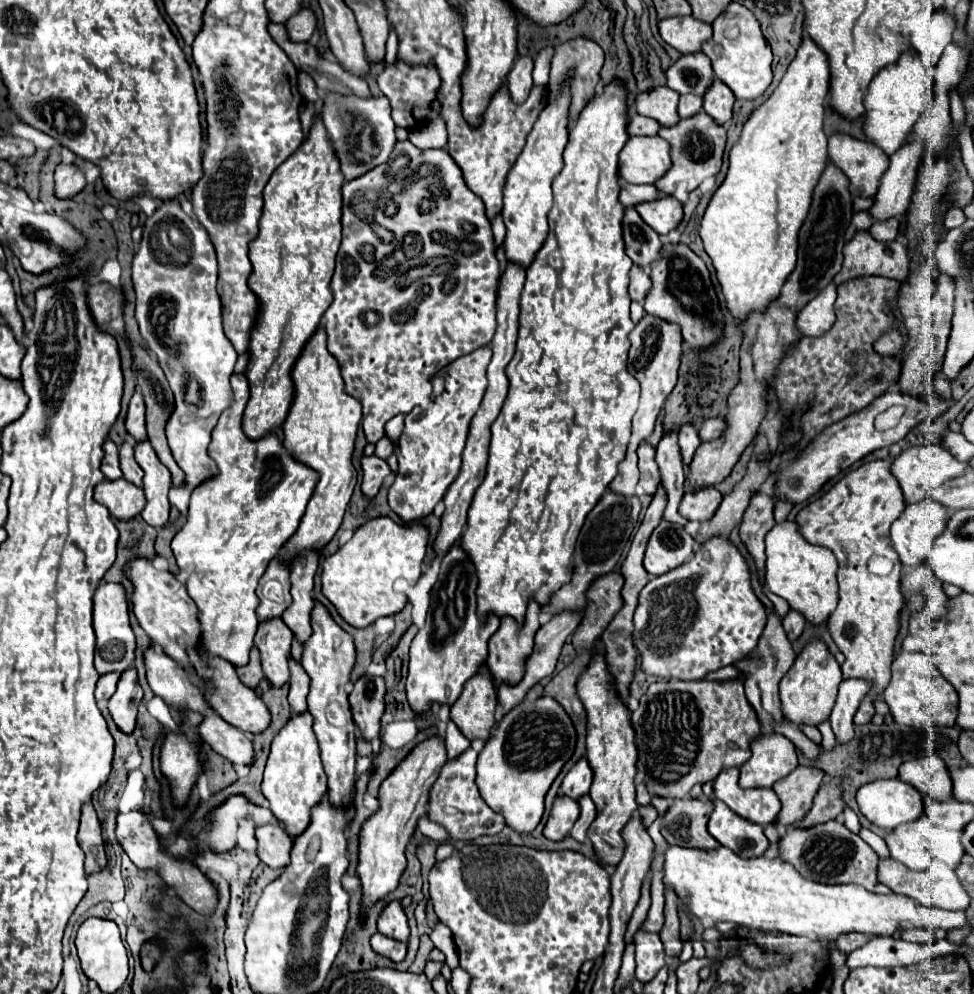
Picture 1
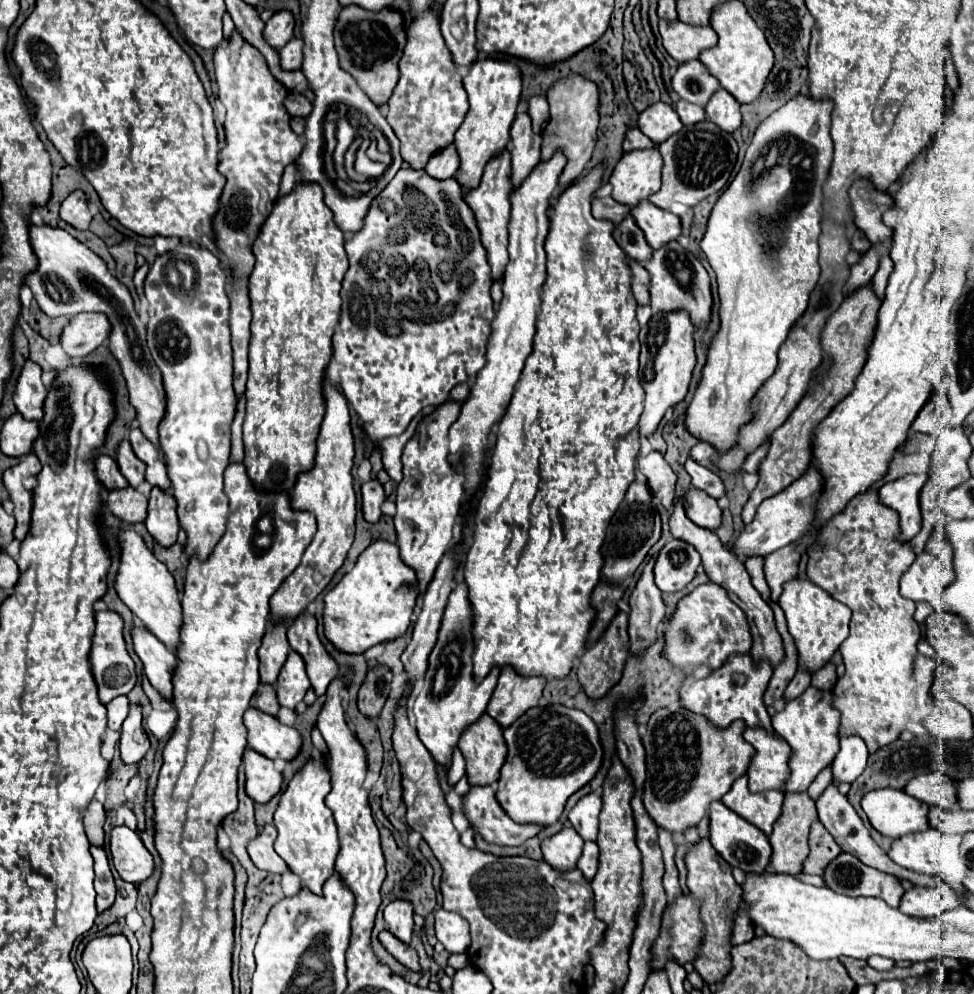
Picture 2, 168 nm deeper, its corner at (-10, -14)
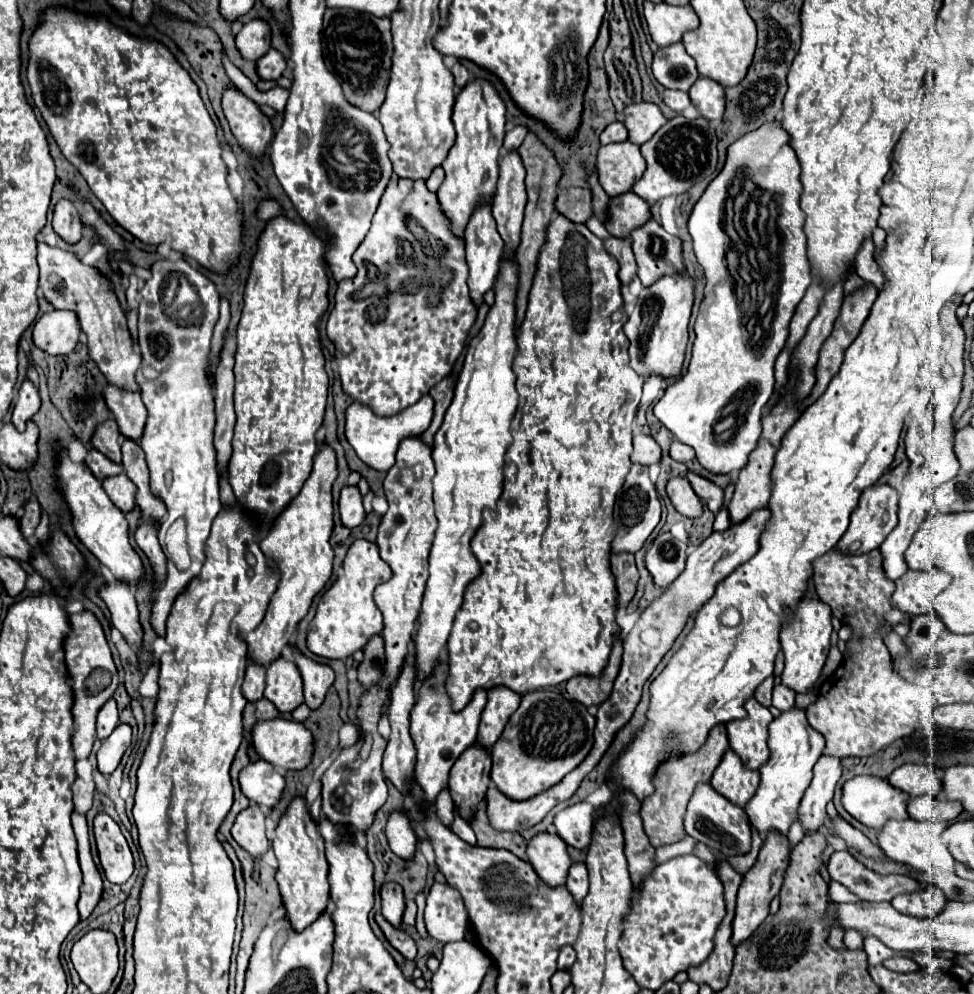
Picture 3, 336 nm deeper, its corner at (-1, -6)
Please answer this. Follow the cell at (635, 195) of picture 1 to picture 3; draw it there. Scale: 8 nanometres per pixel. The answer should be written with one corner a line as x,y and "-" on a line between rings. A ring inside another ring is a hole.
569,188
565,194
557,196
555,210
567,220
573,220
577,224
587,222
587,218
593,214
589,188

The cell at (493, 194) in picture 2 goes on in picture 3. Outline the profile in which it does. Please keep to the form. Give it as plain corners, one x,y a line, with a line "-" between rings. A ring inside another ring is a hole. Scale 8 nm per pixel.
479,206
465,230
465,260
469,266
469,278
467,278
467,286
469,286
469,296
473,300
473,304
479,308
483,304
483,296
487,290
493,288
495,278
497,278
497,268
499,268
499,260
503,254
503,240
493,224
493,216
491,216
491,208
489,206

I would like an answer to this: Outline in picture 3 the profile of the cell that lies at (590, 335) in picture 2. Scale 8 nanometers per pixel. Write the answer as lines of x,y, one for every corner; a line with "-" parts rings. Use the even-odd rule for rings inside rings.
557,216
547,230
547,242
541,248
539,254
539,266
537,274
533,280
533,288
529,292
529,306
525,320
519,330
517,338
517,356
513,362
513,372
515,372
515,388
519,392
519,406
517,412
511,420
511,436
513,444
509,446
505,454
505,484
503,484
503,494
497,502
497,518
485,520
479,532
473,538
473,552
477,560
481,562
481,576
475,578
465,592
465,604
459,610
453,630
447,642
449,650
449,678
447,678
447,694
451,698
451,708
453,712
459,712
469,704
473,698
475,690
491,690
497,686
505,686
517,694
525,694
529,690
537,688
547,688
555,686
561,682
571,680
577,674
585,676
601,676
609,662
609,654
613,648
613,642
621,634
621,626
617,624
615,612
617,612
617,586
615,586
615,576
611,572
611,542
615,536
615,524
613,524
613,504
619,488
625,482
625,476
631,468
631,426
633,418
637,414
637,406
641,400
641,386
643,378
629,366
629,340
623,332
623,324
627,320
627,314
623,312
623,300
621,300
621,282
617,278
619,264
609,256
603,248
603,242
589,232
585,224
575,224
567,220
565,216

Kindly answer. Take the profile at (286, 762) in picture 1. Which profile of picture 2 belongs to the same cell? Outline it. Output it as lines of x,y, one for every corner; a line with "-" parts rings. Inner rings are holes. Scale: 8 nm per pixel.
320,756
320,760
316,758
308,758
306,764
292,776
292,780
288,782
286,790
280,796
280,804
274,812
274,826
278,828
278,838
274,842
276,852
282,856
282,860
290,866
290,870
294,874
300,876
302,886
310,888
312,892
320,894
322,892
322,884
326,882
326,876
330,876
334,872
334,860
338,854
338,834
336,834
336,824
334,824
334,814
330,812
330,808
324,804
326,794
330,792
330,770
328,770
328,758

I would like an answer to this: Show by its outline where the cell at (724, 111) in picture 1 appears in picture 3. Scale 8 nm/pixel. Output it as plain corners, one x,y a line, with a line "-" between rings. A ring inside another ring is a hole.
699,78
691,88
689,88
689,98
691,104
697,108
697,112
707,118
719,122
725,112
725,90
721,84
709,78

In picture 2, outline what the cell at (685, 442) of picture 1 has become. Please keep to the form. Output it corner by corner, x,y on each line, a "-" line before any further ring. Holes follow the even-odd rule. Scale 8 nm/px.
688,458
686,460
686,472
692,476
694,488
708,492
712,498
720,498
724,494
724,484
722,484
720,476
716,472
712,472
710,468
706,468
706,466
698,464
696,460

